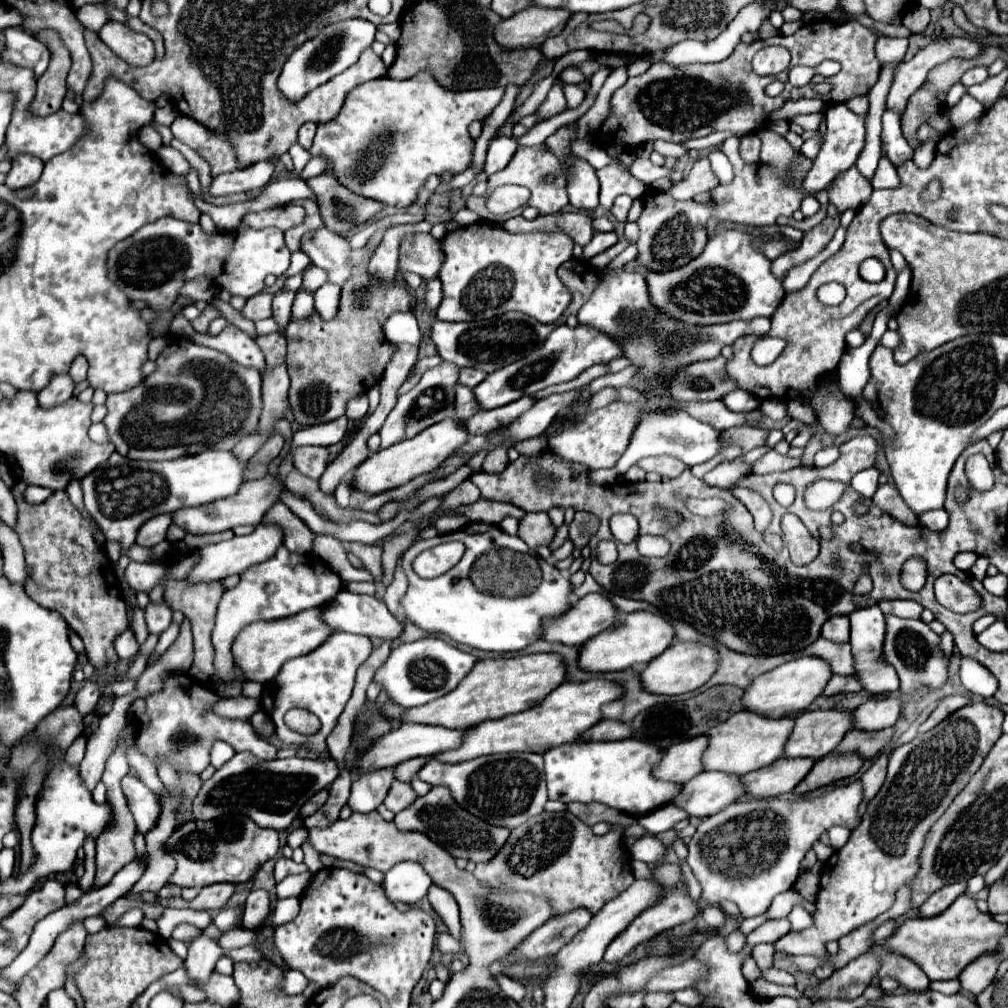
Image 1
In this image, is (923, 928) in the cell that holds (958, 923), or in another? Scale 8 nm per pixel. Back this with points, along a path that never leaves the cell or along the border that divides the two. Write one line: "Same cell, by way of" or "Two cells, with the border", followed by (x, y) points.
Same cell, by way of (944, 931)

